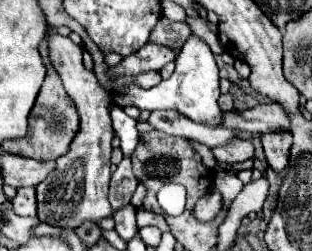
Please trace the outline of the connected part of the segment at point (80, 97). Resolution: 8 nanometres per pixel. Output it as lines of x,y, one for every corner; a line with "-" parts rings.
55,32
49,34
49,54
55,70
59,72
67,94
71,96
77,112
79,112
79,132
71,142
67,154
55,160
53,172
37,186
37,216
41,222
59,228
77,228
81,222
111,216
111,206
107,202
109,178
111,178
111,140
113,128
109,118
111,94
97,84
97,78
91,70
83,66
81,46
73,44
67,36
59,36

